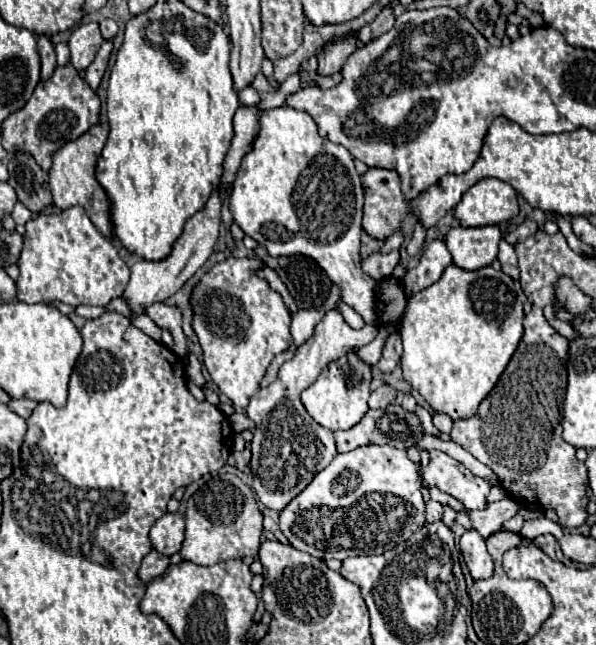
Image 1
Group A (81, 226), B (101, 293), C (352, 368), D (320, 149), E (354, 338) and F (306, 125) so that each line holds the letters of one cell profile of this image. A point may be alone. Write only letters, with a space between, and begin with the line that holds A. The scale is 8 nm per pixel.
A B
C
D F
E

